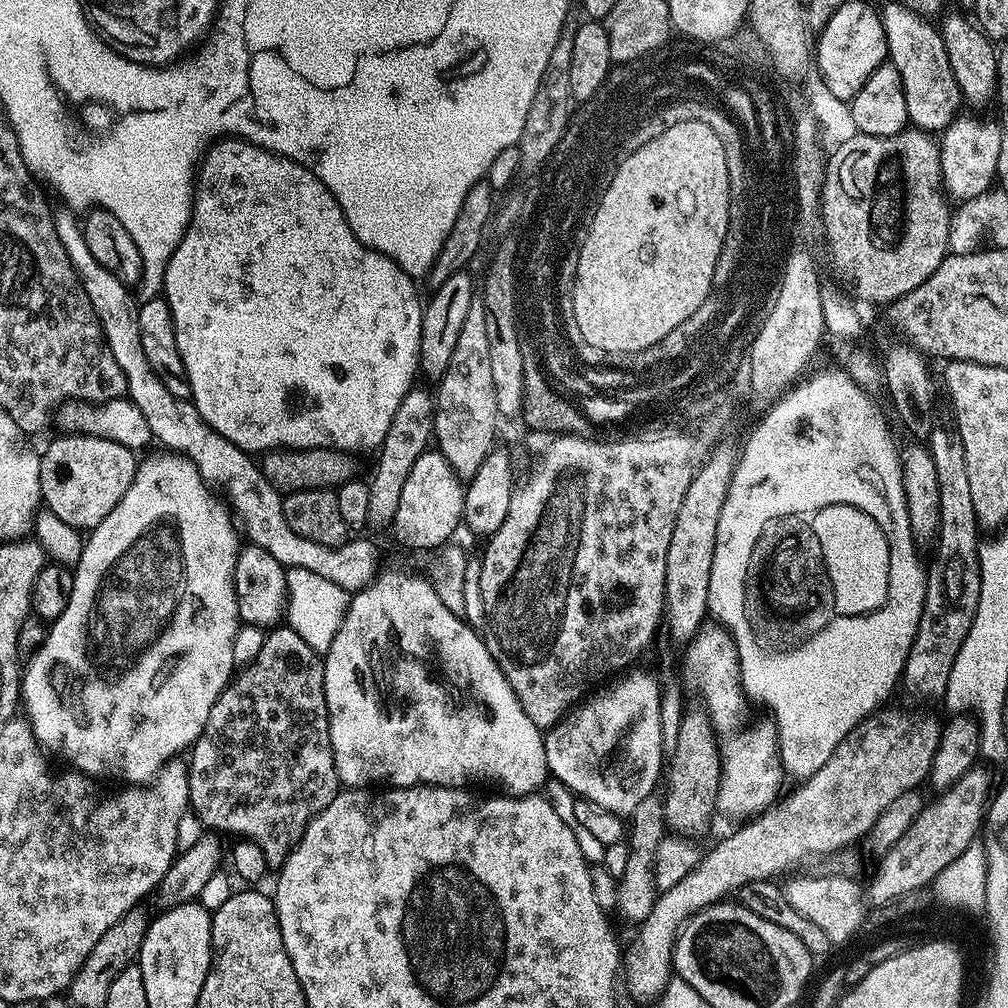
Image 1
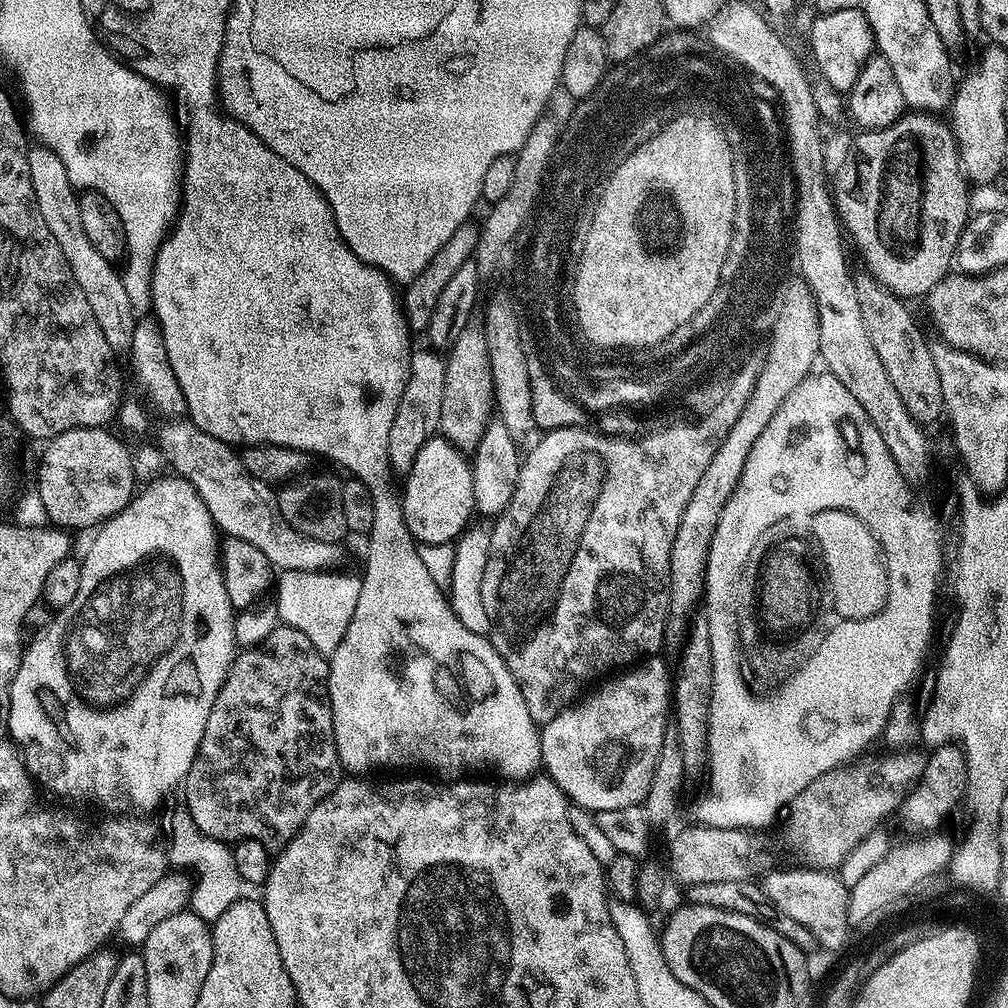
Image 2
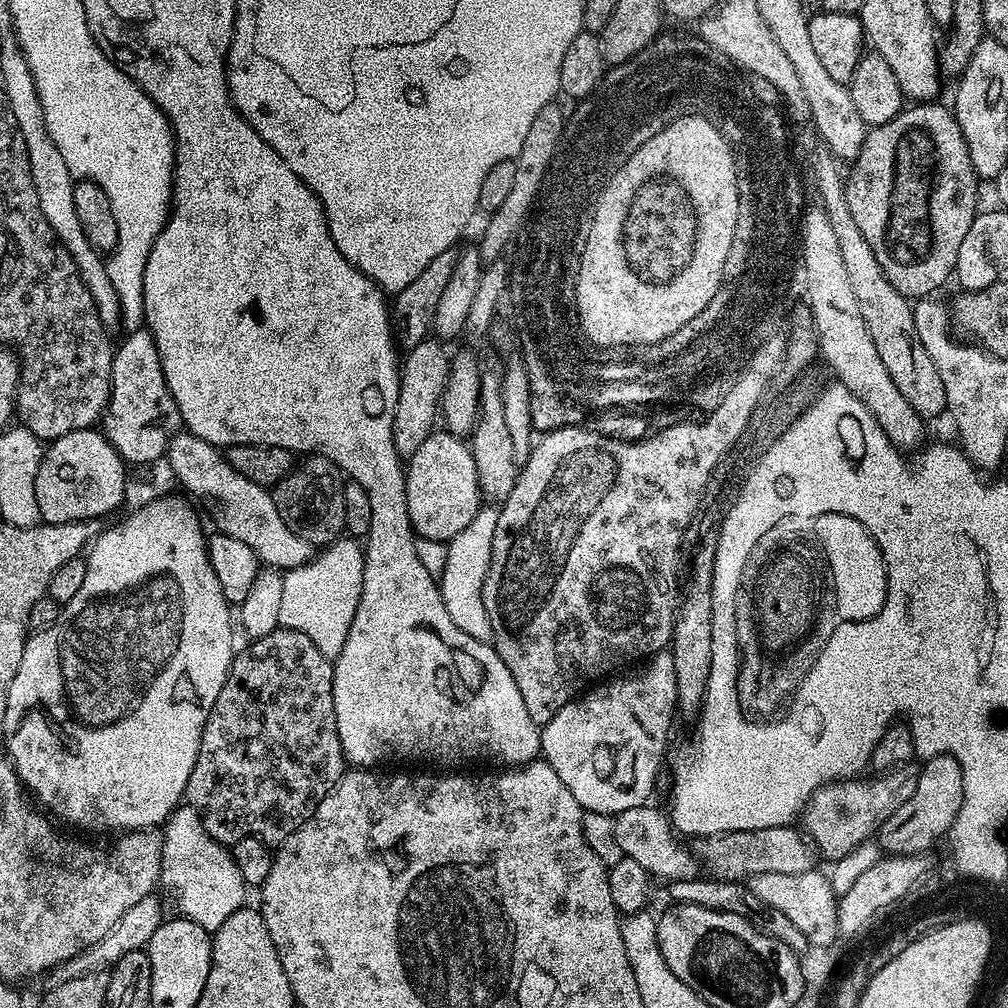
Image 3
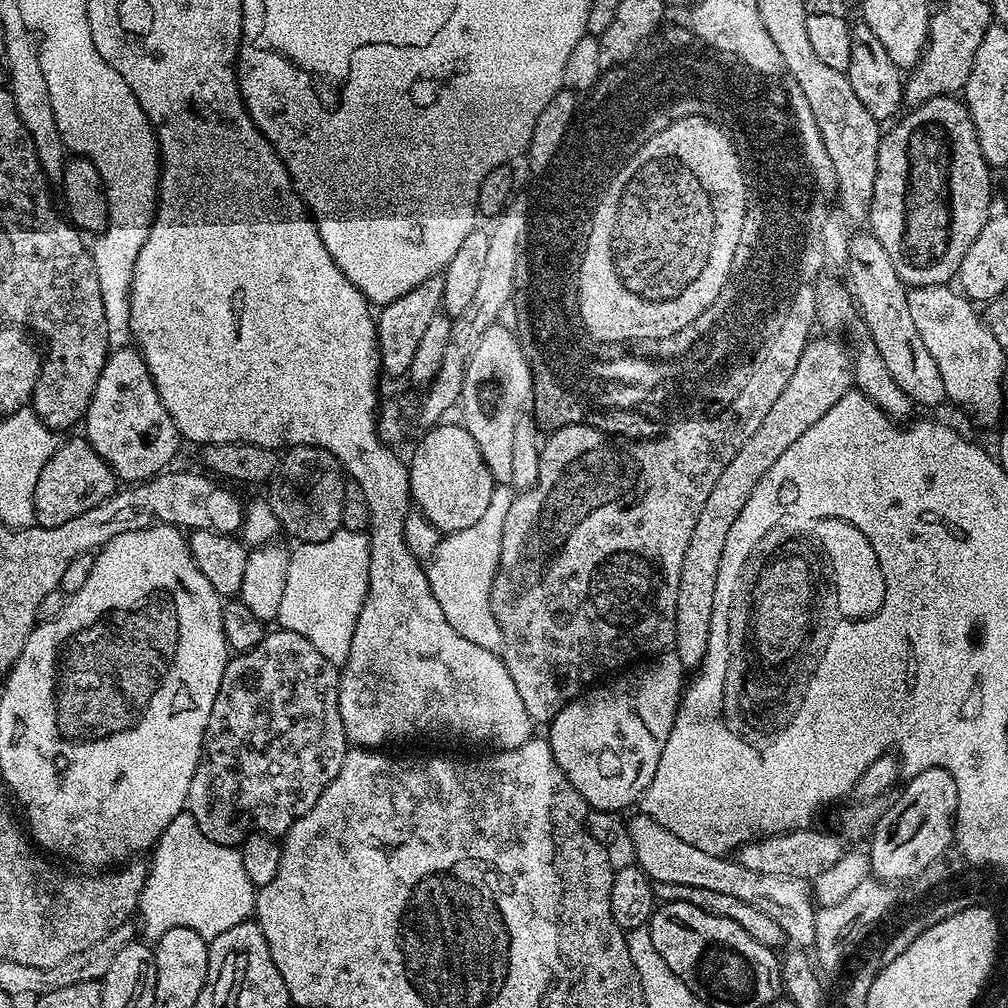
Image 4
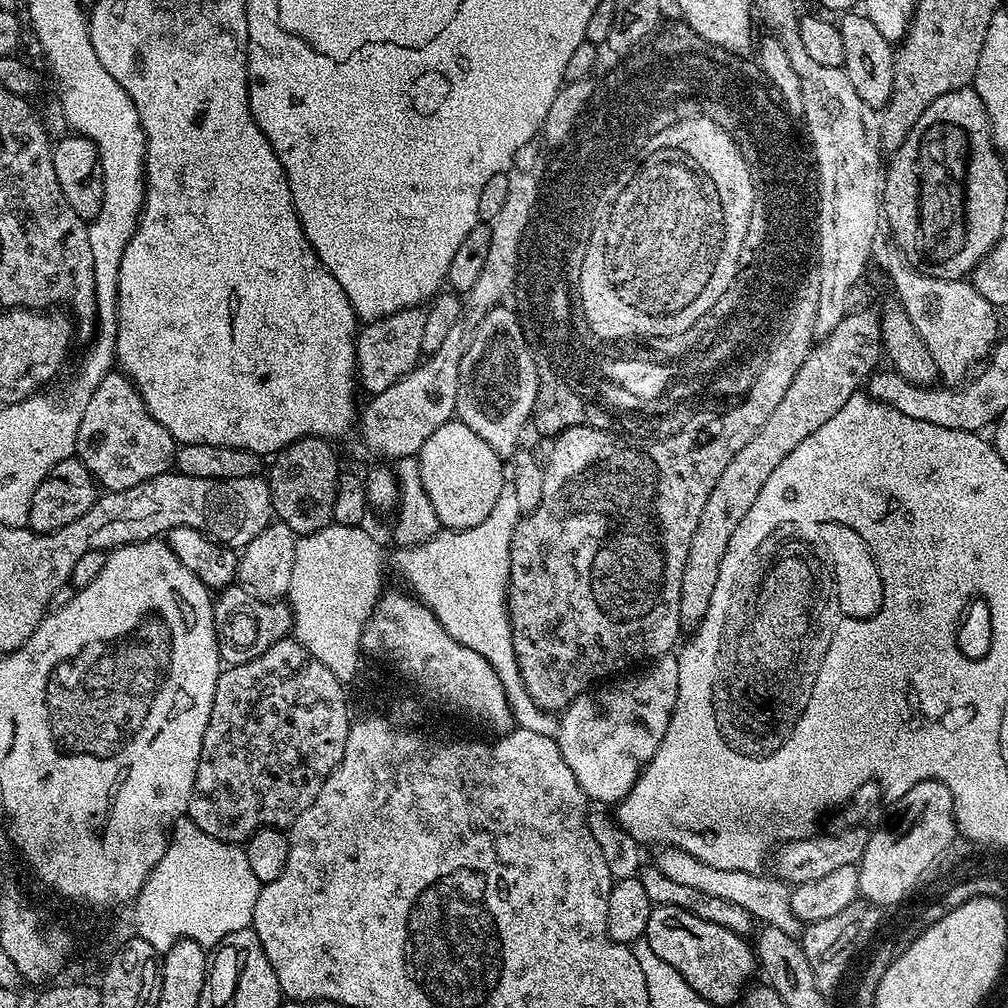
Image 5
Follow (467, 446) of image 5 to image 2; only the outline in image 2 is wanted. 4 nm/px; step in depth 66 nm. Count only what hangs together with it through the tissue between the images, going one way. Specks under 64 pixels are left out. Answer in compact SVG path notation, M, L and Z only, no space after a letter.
M440 434L418 450L418 458L414 458L414 466L403 484L404 521L420 544L453 543L469 527L468 519L474 516L476 506L472 466L465 453Z

